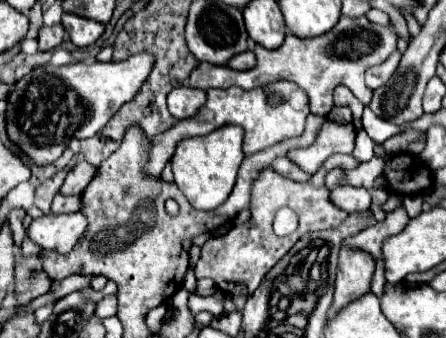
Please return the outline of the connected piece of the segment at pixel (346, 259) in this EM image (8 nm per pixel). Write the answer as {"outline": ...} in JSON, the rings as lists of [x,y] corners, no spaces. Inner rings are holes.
{"outline":[[[342,246],[340,260],[338,260],[338,274],[336,274],[336,294],[334,294],[334,308],[350,304],[360,294],[370,292],[370,280],[374,274],[376,260],[372,254],[362,252],[358,248]]]}

